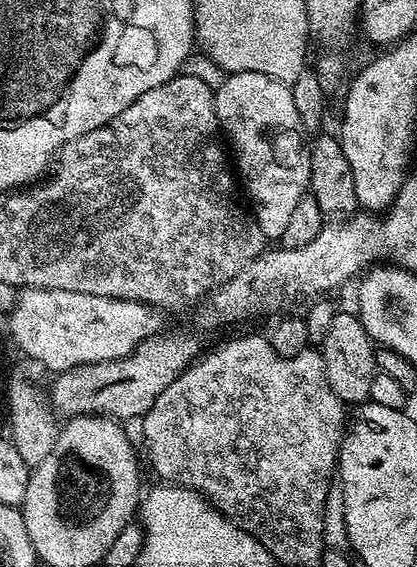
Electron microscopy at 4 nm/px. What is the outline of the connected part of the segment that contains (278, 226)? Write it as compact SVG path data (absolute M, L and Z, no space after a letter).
M239 72L229 74L224 84L215 90L217 100L217 118L220 120L224 133L229 133L233 146L237 149L235 166L245 177L245 186L249 194L258 202L255 217L262 234L266 239L279 240L291 221L295 212L295 204L306 197L309 190L309 173L311 172L310 143L307 135L301 128L299 112L295 112L293 91L286 83L277 82L259 72Z

